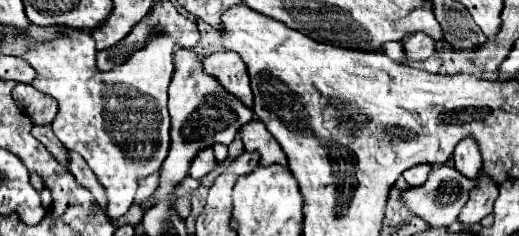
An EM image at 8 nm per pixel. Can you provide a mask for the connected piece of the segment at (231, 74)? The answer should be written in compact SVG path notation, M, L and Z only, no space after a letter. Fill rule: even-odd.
M215 52L207 56L203 62L209 74L215 74L219 82L223 82L227 90L231 90L231 94L237 94L241 102L247 102L247 106L251 106L253 92L249 86L247 66L241 60L241 56L237 56L235 52Z

